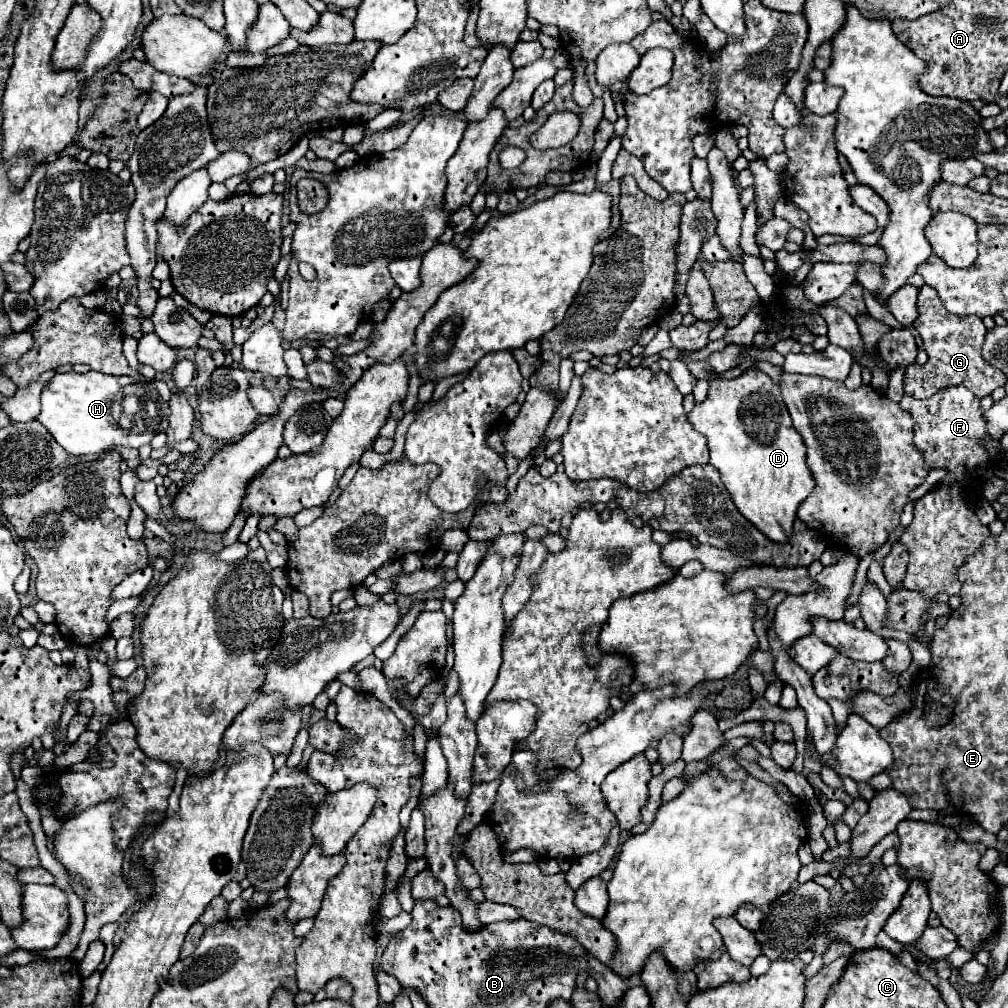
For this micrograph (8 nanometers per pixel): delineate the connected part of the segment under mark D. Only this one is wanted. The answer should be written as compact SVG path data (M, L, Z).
M705 362L695 364L695 366L693 366L693 374L695 374L697 378L707 378L707 380L709 380L709 396L707 396L701 404L695 404L695 408L687 414L691 426L693 426L699 434L703 434L703 436L707 438L707 446L709 446L709 452L711 452L709 464L713 464L713 466L721 472L721 482L725 484L727 492L731 494L731 498L733 498L737 510L739 510L759 532L763 532L769 540L773 540L773 542L785 542L785 540L791 536L791 532L793 532L793 520L797 518L795 512L797 512L799 504L811 494L815 482L813 482L811 470L809 470L807 464L805 464L805 444L803 444L803 438L801 438L801 434L799 434L799 432L793 428L793 424L791 424L787 406L785 406L785 402L781 400L779 384L775 384L775 382L773 382L765 372L761 372L761 370L747 370L747 372L743 372L741 376L737 376L737 378L733 378L733 380L711 380L711 378L707 376L707 364L705 364Z

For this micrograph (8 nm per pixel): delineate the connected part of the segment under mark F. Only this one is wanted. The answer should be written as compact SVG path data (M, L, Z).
M963 386L943 388L941 392L937 392L935 396L927 398L927 400L915 400L905 394L901 398L899 406L905 412L909 412L915 420L913 444L923 452L925 464L929 468L945 468L947 470L947 476L933 490L929 490L925 496L921 496L915 502L915 518L913 518L911 526L899 538L909 550L909 566L907 566L903 586L907 590L915 590L915 592L923 594L929 600L931 600L931 596L937 596L939 592L947 592L949 596L953 596L953 594L959 594L957 568L961 568L961 564L967 562L967 556L971 556L971 552L979 550L983 540L987 540L987 536L989 536L989 528L979 522L979 518L975 514L975 506L967 500L965 494L971 492L971 486L975 486L979 470L993 464L991 454L983 446L983 442L991 440L991 436L987 436L987 422L983 420L983 408L979 404L979 398L975 398L975 394Z

